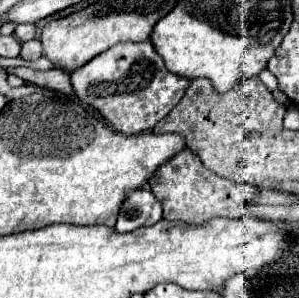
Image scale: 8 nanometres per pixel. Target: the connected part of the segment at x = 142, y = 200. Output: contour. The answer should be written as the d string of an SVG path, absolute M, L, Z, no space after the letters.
M136 189L126 197L114 229L118 233L128 233L138 227L156 225L160 219L162 219L160 201L148 189Z

